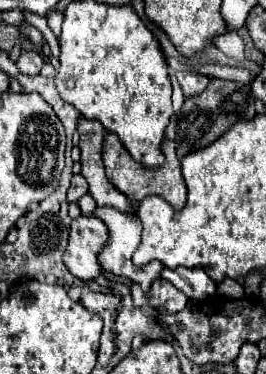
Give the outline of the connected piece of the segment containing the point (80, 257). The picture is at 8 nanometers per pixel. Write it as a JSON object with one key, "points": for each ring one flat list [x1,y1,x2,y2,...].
{"points":[[77,217,69,227,69,243,63,253,65,267,79,279,89,281,101,275,97,253,107,243,107,227,97,217]]}

